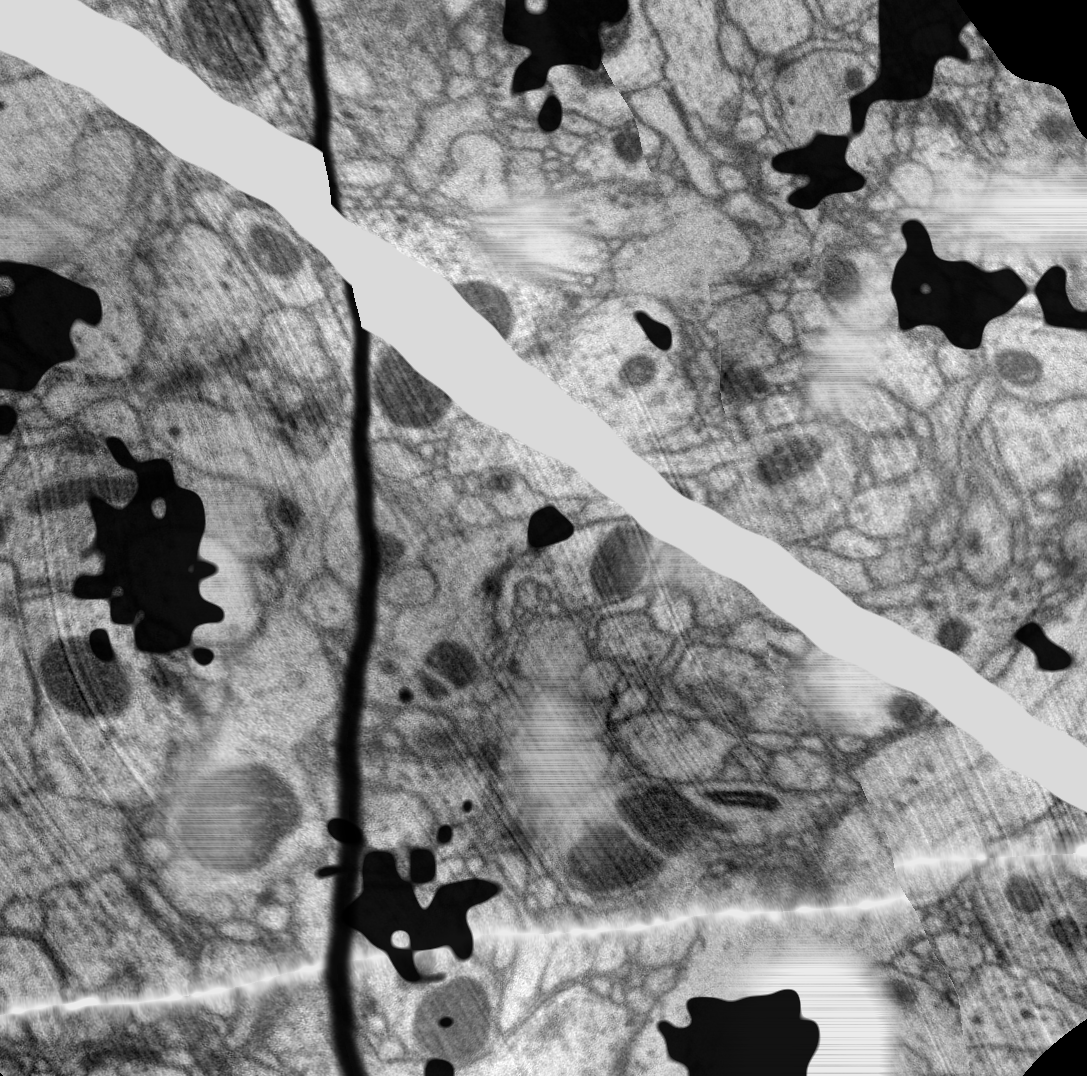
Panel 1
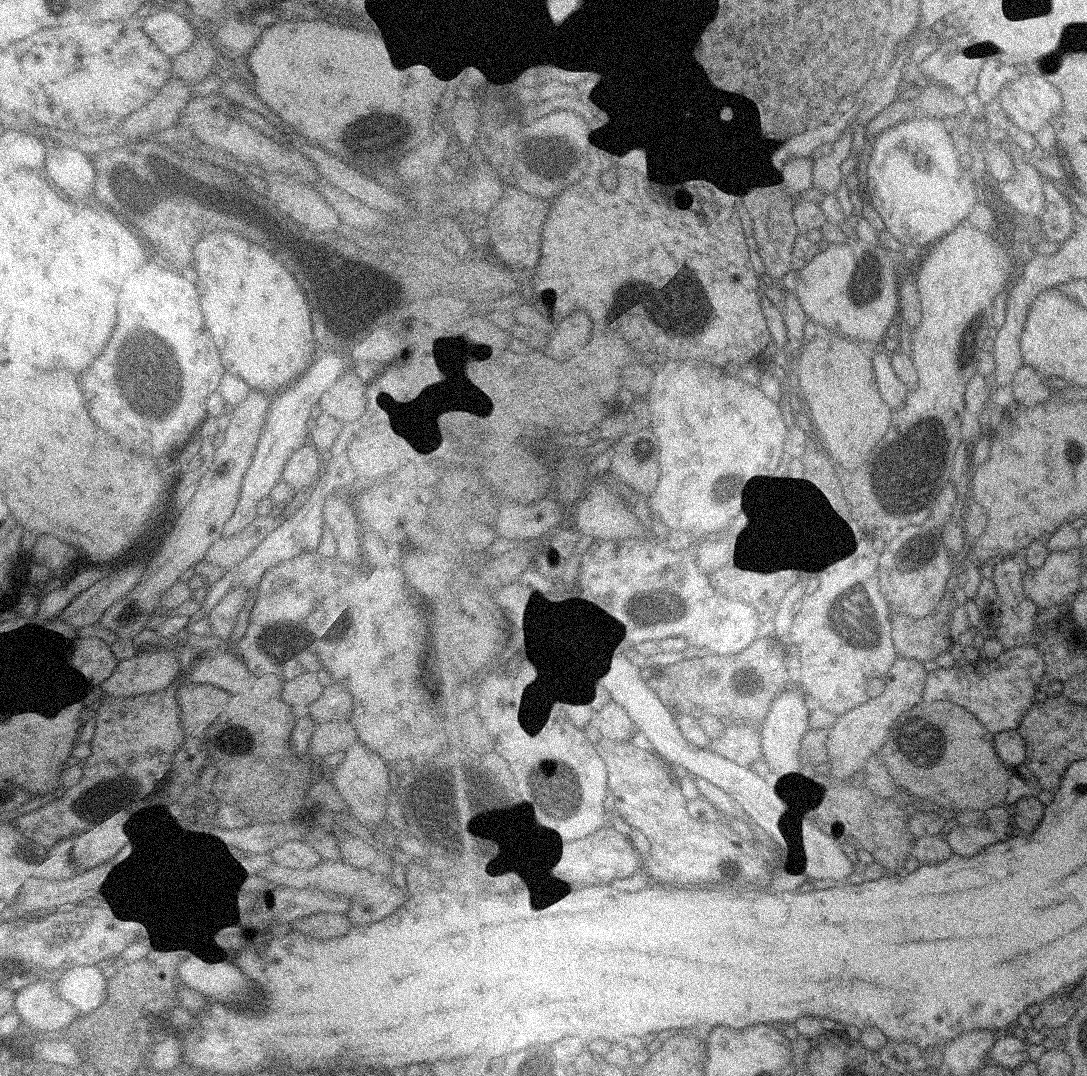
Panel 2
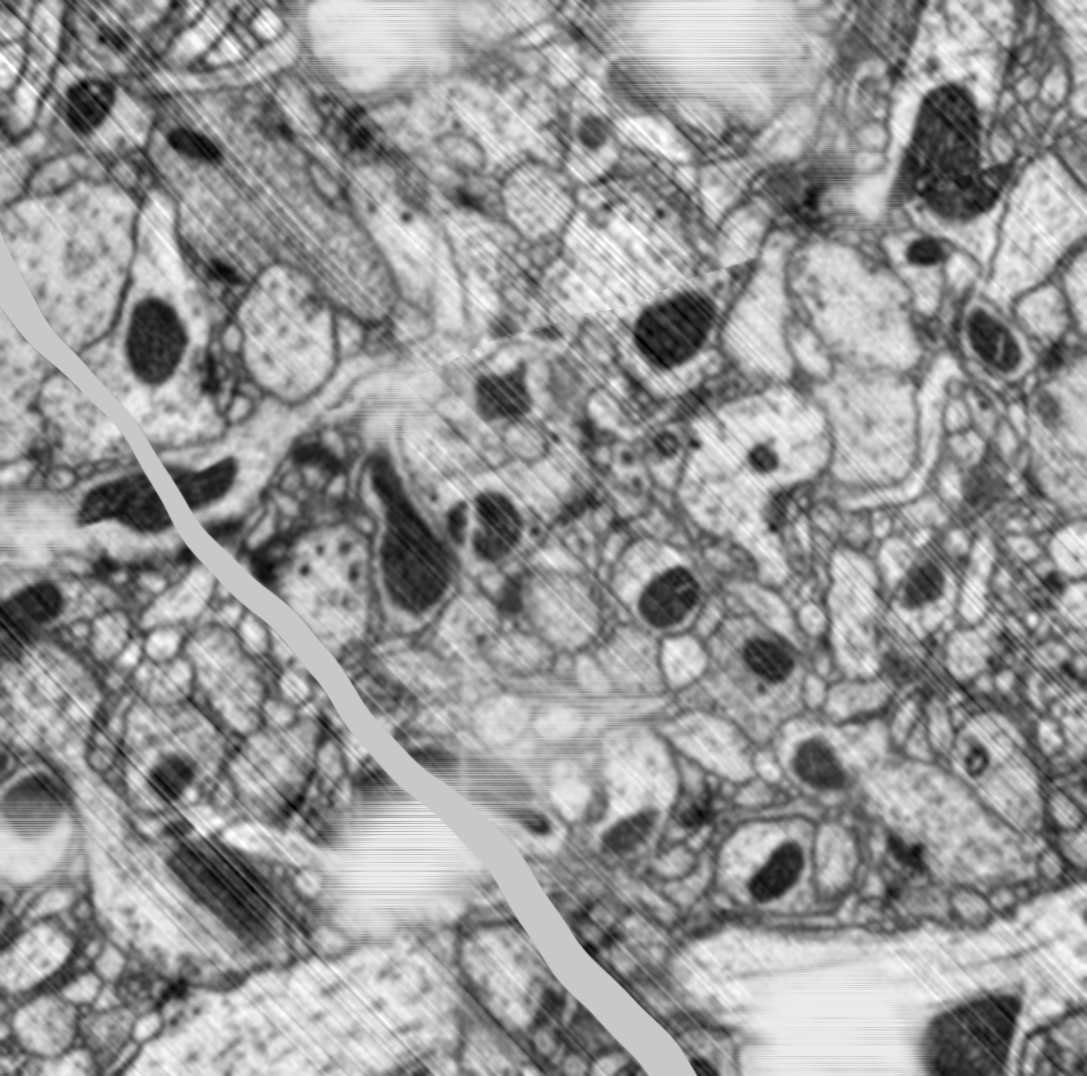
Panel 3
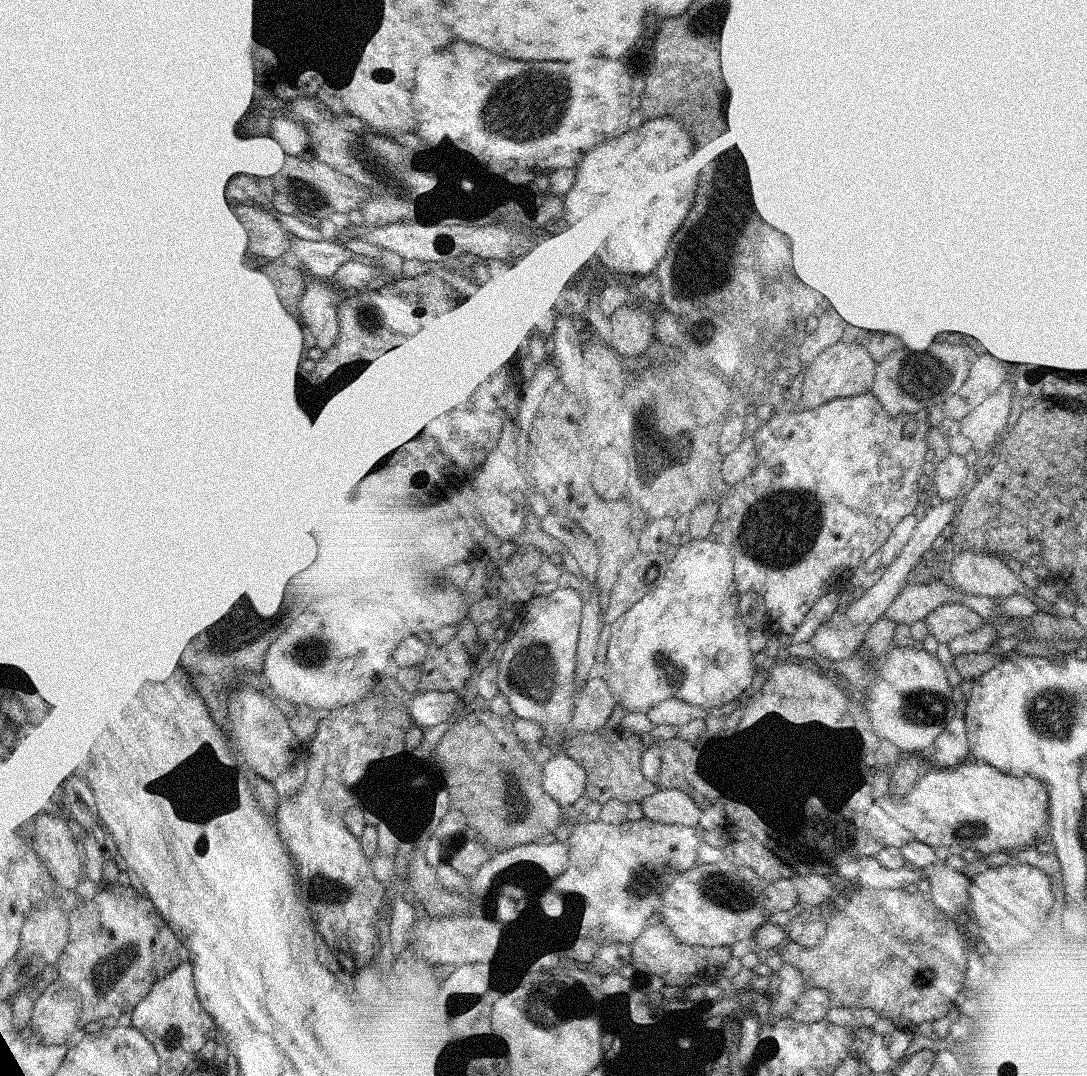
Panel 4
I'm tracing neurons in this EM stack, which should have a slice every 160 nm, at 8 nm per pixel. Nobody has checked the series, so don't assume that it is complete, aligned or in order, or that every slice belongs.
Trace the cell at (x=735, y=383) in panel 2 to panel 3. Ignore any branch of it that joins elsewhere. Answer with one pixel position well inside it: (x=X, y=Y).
(x=744, y=456)

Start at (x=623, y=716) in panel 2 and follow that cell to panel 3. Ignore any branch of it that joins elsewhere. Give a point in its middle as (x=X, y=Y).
(x=685, y=659)

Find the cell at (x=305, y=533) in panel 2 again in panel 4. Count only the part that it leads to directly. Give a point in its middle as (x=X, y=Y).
(x=319, y=257)

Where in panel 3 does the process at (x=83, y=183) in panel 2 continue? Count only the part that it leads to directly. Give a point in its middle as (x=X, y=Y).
(x=146, y=384)

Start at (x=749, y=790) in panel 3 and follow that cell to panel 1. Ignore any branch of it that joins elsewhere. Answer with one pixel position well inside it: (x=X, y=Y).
(x=895, y=567)

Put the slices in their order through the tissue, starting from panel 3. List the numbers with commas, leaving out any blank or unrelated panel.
3, 1, 4, 2

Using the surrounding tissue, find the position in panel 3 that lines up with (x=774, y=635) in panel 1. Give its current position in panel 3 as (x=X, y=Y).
(x=714, y=780)

